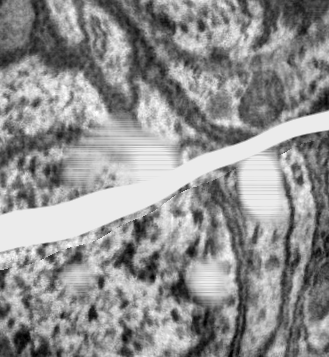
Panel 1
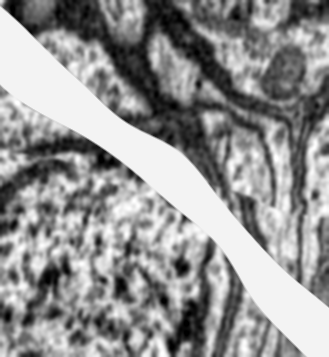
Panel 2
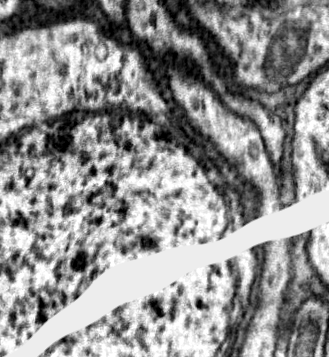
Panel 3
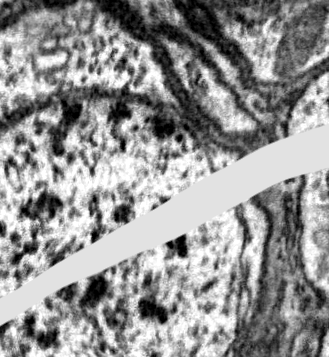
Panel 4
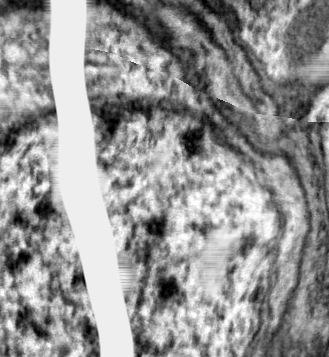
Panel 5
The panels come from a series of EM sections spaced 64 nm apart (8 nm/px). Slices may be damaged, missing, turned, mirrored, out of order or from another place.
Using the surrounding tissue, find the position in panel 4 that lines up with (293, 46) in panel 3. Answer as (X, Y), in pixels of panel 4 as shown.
(296, 51)

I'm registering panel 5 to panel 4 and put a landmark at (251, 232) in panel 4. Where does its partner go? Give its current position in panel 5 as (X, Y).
(282, 219)

